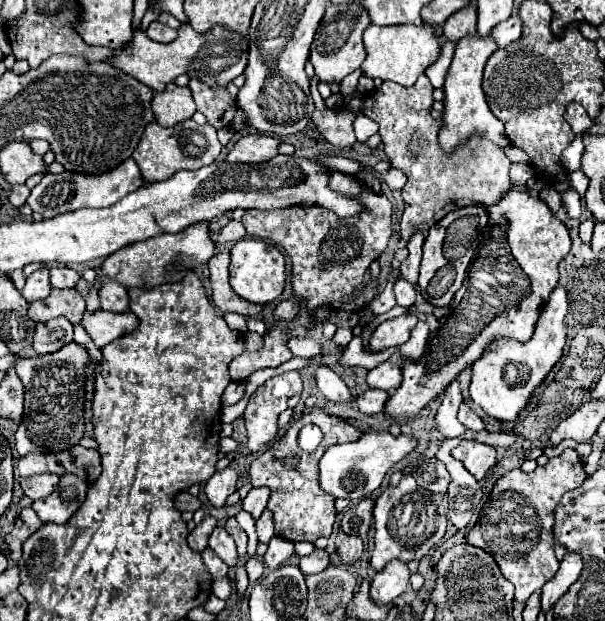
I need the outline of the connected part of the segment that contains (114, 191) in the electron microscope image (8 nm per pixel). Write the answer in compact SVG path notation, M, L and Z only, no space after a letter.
M133 159L123 161L121 165L117 165L111 171L105 173L97 173L97 175L87 175L87 173L45 173L45 177L41 179L39 185L35 185L31 189L31 195L27 197L29 207L39 213L43 219L53 219L61 213L67 211L75 211L75 209L99 209L99 207L109 207L113 205L117 199L123 199L127 193L139 189L143 185L139 167Z

